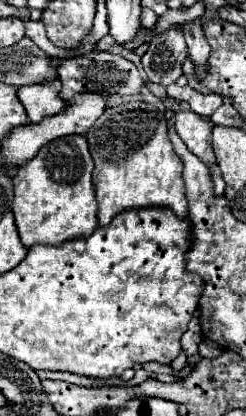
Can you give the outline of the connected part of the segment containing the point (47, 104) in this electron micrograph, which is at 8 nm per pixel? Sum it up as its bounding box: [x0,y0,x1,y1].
[17,80,65,122]

